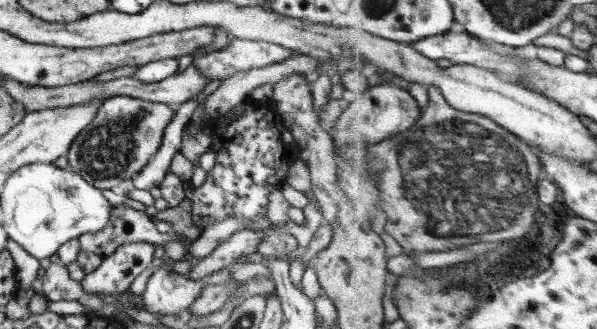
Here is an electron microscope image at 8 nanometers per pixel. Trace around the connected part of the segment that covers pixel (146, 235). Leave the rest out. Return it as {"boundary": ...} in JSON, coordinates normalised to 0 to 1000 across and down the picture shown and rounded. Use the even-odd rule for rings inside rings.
{"boundary":[[[209,620],[189,626],[184,635],[179,678],[164,705],[146,705],[127,720],[134,757],[142,760],[171,787],[181,781],[193,754],[204,739],[241,733],[271,745],[283,726],[296,726],[315,751],[318,733],[288,702],[266,708],[251,666],[251,641],[231,641]]]}

